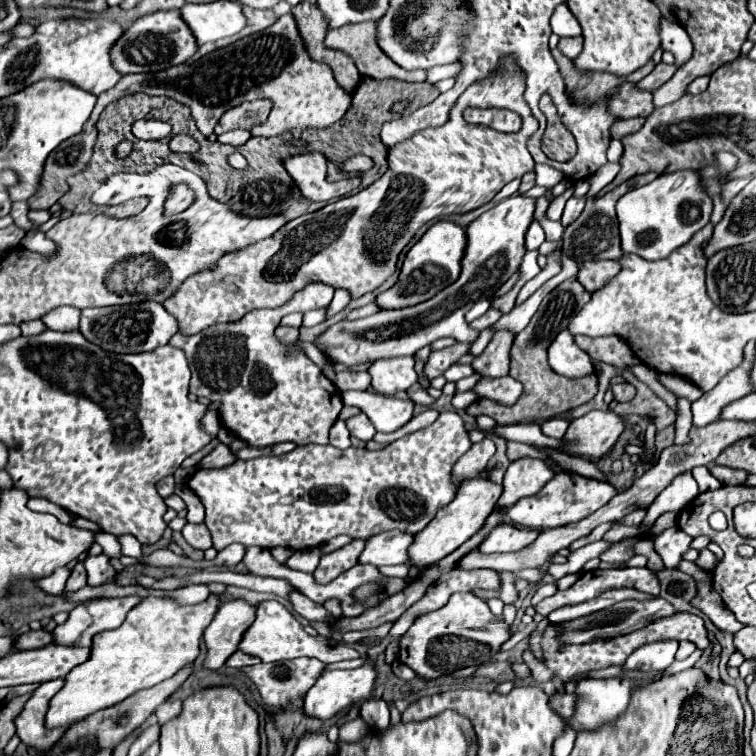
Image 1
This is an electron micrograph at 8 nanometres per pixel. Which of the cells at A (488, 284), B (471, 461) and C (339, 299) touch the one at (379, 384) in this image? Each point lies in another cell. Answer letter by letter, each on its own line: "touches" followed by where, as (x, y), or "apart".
A: touches (393, 357)
B: apart
C: apart

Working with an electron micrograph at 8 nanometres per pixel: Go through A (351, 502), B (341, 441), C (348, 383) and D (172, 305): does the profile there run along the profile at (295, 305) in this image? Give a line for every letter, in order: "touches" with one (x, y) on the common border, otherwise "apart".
A: touches (313, 443)
B: touches (329, 430)
C: touches (336, 386)
D: touches (257, 308)

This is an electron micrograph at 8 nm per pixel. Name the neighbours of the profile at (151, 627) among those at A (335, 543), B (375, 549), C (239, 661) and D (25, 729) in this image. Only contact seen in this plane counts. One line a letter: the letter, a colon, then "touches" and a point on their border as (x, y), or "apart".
A: apart
B: apart
C: apart
D: touches (49, 707)

